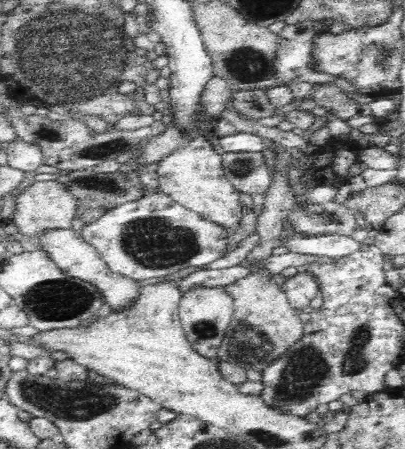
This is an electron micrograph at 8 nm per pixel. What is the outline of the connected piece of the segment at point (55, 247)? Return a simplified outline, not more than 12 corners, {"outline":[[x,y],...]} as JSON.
{"outline":[[72,228],[29,238],[59,270],[96,286],[114,311],[141,290],[110,273]]}

